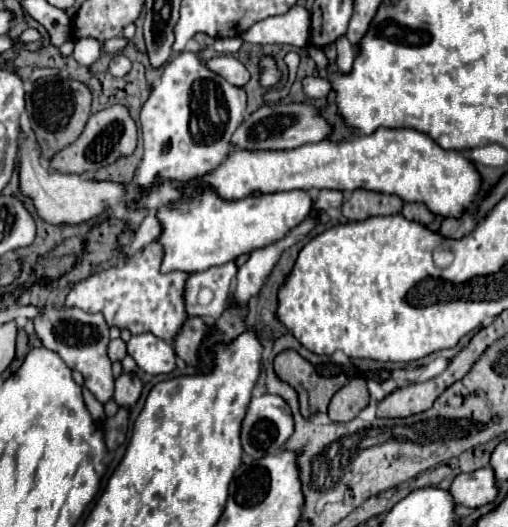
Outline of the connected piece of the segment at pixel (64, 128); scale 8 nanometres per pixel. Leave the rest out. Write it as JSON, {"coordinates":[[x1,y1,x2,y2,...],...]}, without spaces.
{"coordinates":[[41,79,27,95,27,111,31,117,31,129,41,147,41,157,51,159,57,151,71,145,83,131,91,115,91,89,75,79]]}

